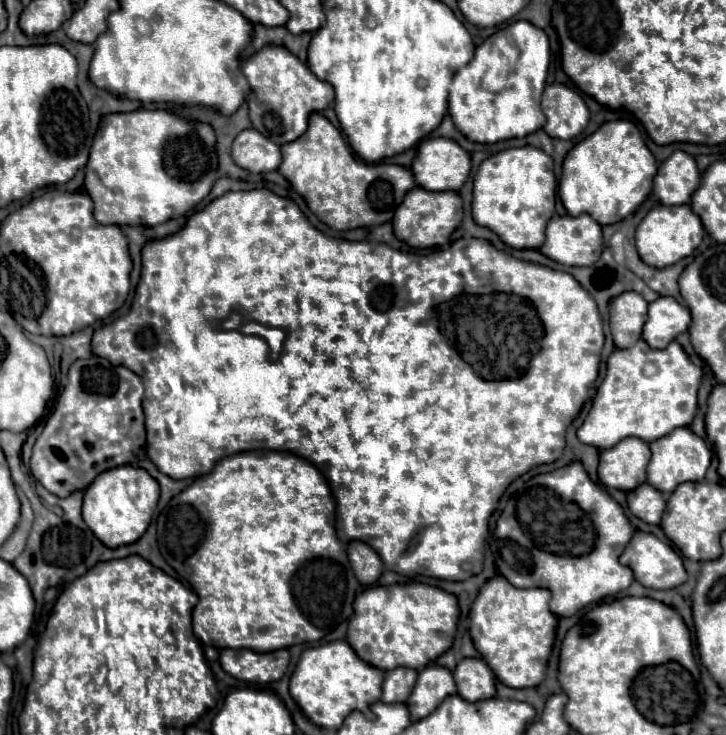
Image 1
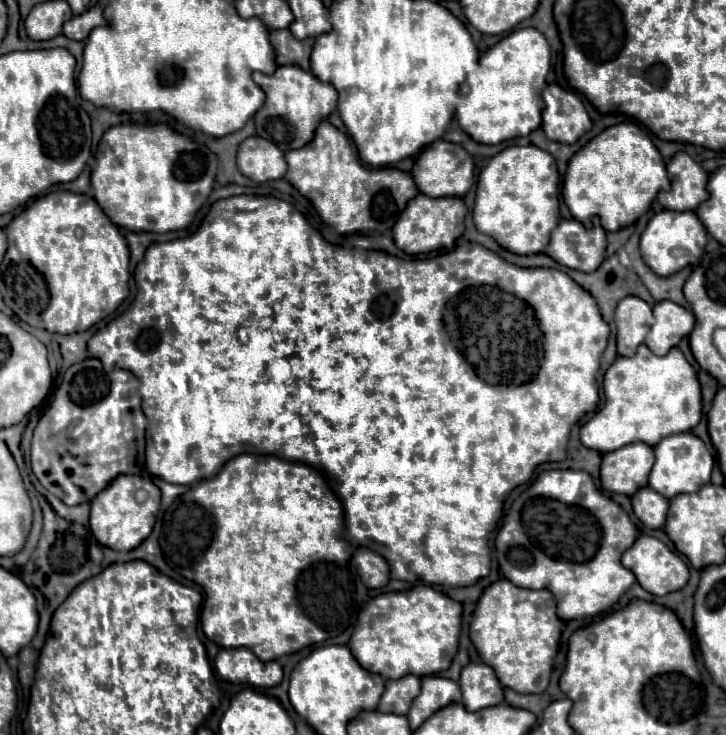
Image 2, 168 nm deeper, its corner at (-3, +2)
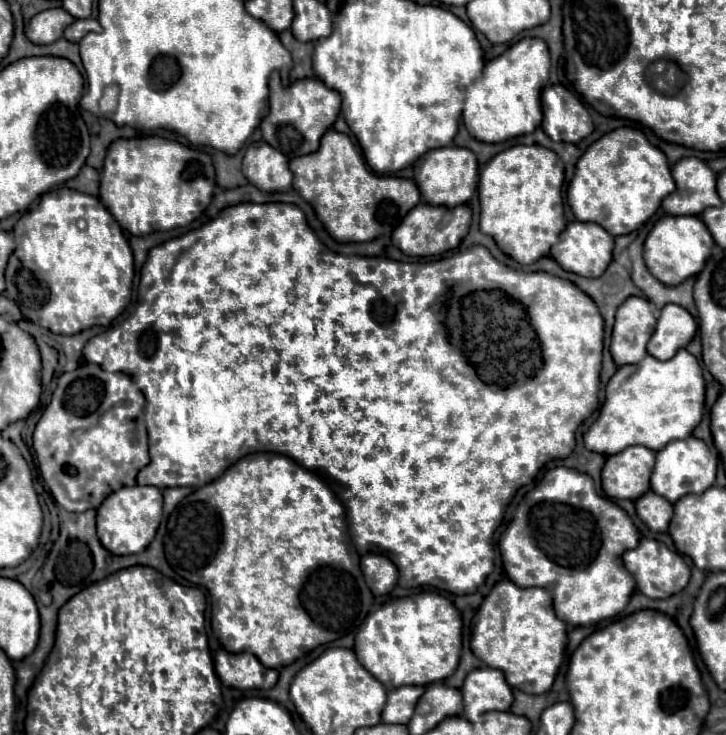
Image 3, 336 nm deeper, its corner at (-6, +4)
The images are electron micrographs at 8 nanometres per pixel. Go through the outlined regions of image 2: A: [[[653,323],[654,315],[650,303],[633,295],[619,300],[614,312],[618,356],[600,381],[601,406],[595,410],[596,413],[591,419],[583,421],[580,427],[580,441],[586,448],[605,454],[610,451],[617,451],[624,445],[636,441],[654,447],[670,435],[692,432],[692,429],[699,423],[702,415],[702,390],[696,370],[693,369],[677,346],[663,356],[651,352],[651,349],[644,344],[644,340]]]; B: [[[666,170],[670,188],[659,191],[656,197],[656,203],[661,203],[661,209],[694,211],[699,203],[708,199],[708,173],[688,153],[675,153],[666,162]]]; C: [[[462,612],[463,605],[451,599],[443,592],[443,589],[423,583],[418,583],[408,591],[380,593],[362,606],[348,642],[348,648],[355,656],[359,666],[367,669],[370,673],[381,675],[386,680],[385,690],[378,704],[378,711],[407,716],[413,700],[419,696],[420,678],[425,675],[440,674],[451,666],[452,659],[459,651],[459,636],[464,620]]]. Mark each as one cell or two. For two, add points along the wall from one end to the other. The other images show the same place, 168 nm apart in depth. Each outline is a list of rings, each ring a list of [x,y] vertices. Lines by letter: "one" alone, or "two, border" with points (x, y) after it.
A: two, border (643, 344), (631, 355), (618, 356)
B: one
C: two, border (420, 677), (417, 674), (410, 673), (386, 680)

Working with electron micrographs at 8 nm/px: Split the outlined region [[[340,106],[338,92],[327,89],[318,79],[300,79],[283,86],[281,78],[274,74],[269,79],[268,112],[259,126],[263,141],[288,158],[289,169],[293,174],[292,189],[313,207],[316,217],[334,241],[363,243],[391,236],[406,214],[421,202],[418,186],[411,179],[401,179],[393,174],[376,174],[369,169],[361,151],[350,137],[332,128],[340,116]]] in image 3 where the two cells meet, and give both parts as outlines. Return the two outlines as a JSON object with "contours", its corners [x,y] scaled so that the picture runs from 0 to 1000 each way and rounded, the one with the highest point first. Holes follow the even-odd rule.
{"contours":[[[[377,101],[371,107],[369,152],[357,171],[362,192],[390,208],[397,218],[433,208],[446,181],[457,174],[468,158],[468,144],[466,125],[450,121],[438,107],[413,107],[390,117],[387,106]]],[[[452,176],[433,208],[398,218],[404,237],[402,257],[412,263],[434,287],[448,314],[466,331],[500,331],[526,321],[539,321],[563,287],[577,279],[576,253],[566,244],[552,244],[541,237],[518,237],[508,230],[497,205],[479,184]]]]}

